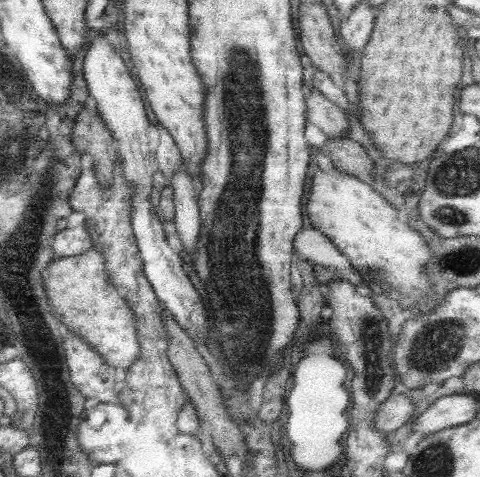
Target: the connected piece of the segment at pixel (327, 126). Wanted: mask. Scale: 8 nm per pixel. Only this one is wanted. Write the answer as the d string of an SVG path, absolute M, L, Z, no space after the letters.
M313 88L304 97L306 121L315 125L315 146L324 143L326 138L346 137L348 119L339 106L331 104L330 100Z

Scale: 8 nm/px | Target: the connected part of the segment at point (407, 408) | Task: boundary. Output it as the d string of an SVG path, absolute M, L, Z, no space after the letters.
M391 393L375 411L375 430L384 434L403 426L411 418L413 403L413 400L403 394Z

